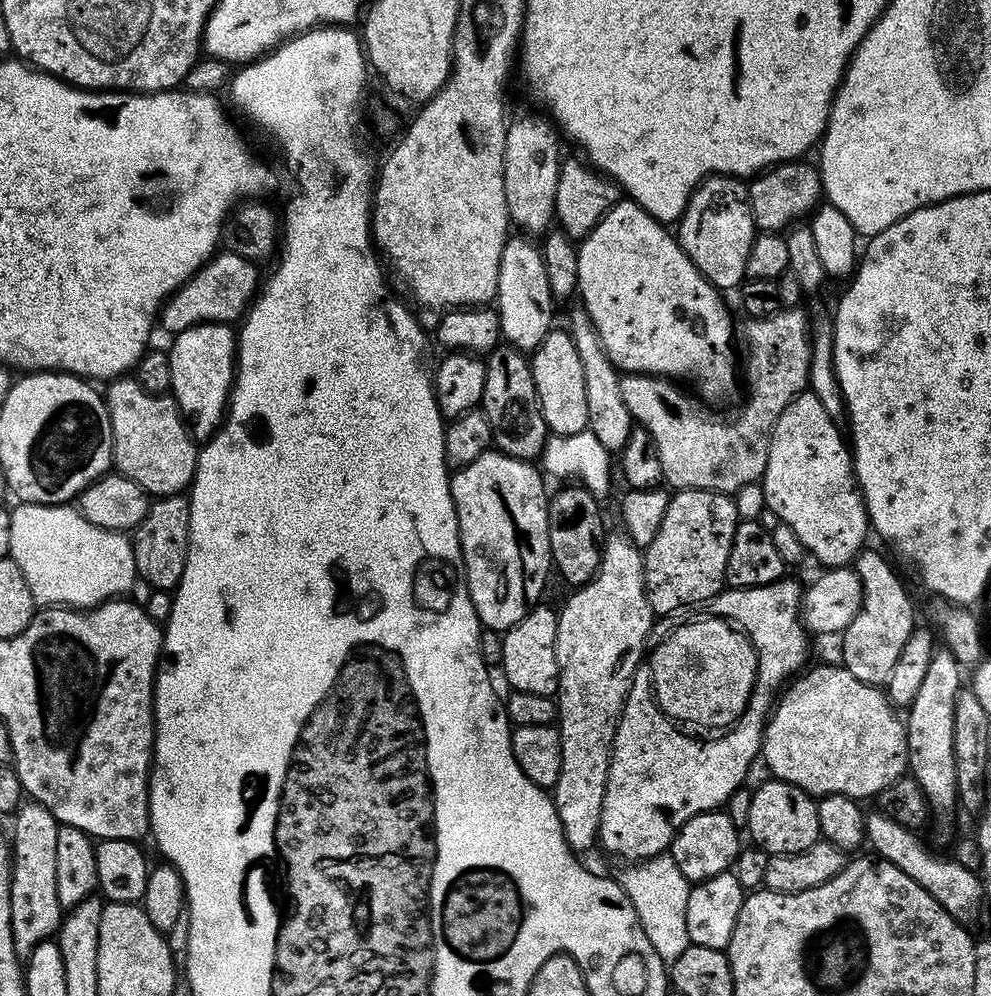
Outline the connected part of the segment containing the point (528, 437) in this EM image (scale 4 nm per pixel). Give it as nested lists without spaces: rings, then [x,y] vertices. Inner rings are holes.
[[[504,342],[487,353],[484,365],[486,390],[482,390],[480,408],[490,422],[493,445],[508,456],[535,461],[541,455],[550,433],[542,418],[538,390],[534,390],[534,374],[529,357],[521,349]]]

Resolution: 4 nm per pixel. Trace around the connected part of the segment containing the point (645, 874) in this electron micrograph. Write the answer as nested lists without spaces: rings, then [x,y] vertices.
[[[660,853],[648,860],[641,861],[620,876],[627,896],[634,904],[642,930],[646,930],[646,938],[650,938],[650,946],[658,950],[665,962],[671,962],[686,950],[690,943],[686,934],[686,901],[689,898],[691,883],[679,870],[671,853]]]

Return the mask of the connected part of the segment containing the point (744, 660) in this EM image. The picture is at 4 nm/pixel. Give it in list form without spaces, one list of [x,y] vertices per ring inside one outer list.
[[[705,617],[694,622],[681,623],[673,628],[668,636],[653,647],[655,650],[649,655],[648,669],[651,674],[653,696],[665,716],[674,722],[724,730],[735,724],[737,718],[748,707],[756,680],[757,654],[748,637],[729,621],[720,617]]]

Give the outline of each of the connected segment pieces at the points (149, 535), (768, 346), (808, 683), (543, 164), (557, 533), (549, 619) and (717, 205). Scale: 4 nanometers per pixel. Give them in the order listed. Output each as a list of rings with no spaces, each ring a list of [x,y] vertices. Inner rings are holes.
[[[184,494],[153,499],[148,505],[146,518],[142,518],[140,525],[131,533],[136,575],[148,583],[153,590],[172,592],[180,585],[180,579],[186,570],[190,538],[188,502],[189,497]]]
[[[803,307],[786,308],[761,320],[749,319],[744,328],[744,340],[748,343],[748,397],[737,412],[729,416],[715,416],[711,407],[705,406],[695,395],[687,396],[679,383],[668,378],[649,376],[642,372],[621,375],[618,390],[622,390],[622,402],[630,410],[633,421],[648,431],[658,446],[658,459],[662,462],[664,484],[669,489],[697,488],[711,492],[736,494],[739,488],[761,479],[766,470],[766,458],[770,454],[770,438],[782,410],[808,388],[812,337],[810,320]]]
[[[820,664],[801,671],[779,693],[764,725],[762,760],[768,763],[775,779],[790,782],[813,798],[875,798],[890,782],[908,772],[908,730],[901,713],[877,685],[854,678],[848,668],[836,664]]]
[[[547,115],[520,116],[517,120],[509,119],[506,124],[506,138],[504,139],[504,185],[506,186],[506,210],[508,219],[513,225],[516,224],[521,233],[533,234],[540,232],[544,234],[553,227],[556,207],[556,187],[560,177],[560,140],[558,129]]]
[[[576,486],[564,488],[556,494],[554,492],[548,503],[548,533],[553,567],[572,588],[588,584],[593,579],[603,556],[601,541],[600,544],[598,542],[598,535],[602,532],[601,505],[587,488]]]
[[[537,606],[531,608],[518,622],[507,632],[503,633],[502,662],[500,668],[508,679],[508,688],[548,697],[555,697],[560,686],[560,675],[558,674],[558,662],[556,661],[556,635],[558,634],[558,612],[554,607],[544,608]]]
[[[707,176],[707,178],[694,189],[691,198],[686,202],[686,210],[681,214],[678,223],[675,225],[674,235],[680,244],[680,248],[690,258],[690,262],[694,262],[694,266],[698,266],[700,273],[702,273],[715,288],[721,290],[727,290],[727,288],[732,288],[732,290],[739,289],[740,285],[743,284],[746,279],[746,258],[750,258],[750,246],[758,235],[758,229],[752,217],[750,202],[748,201],[748,184],[738,176]]]

